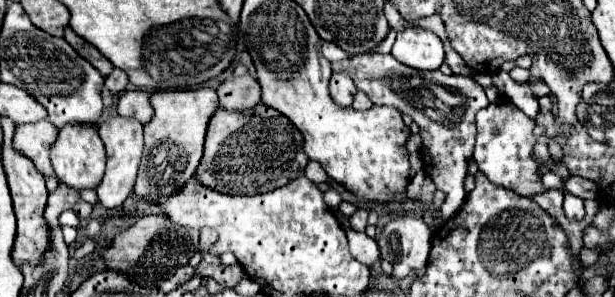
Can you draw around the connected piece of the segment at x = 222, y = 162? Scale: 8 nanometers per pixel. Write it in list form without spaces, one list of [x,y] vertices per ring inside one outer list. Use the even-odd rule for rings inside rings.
[[[259,103],[253,109],[247,111],[225,111],[225,109],[217,109],[215,115],[209,121],[209,129],[207,129],[207,137],[205,137],[205,153],[203,159],[197,167],[197,179],[219,191],[219,193],[231,193],[231,195],[257,195],[257,193],[267,193],[273,189],[279,189],[283,185],[287,185],[289,181],[293,181],[295,177],[299,177],[305,169],[305,165],[309,163],[309,157],[303,151],[303,135],[301,131],[279,111]],[[253,161],[259,161],[261,167],[253,167]]]

